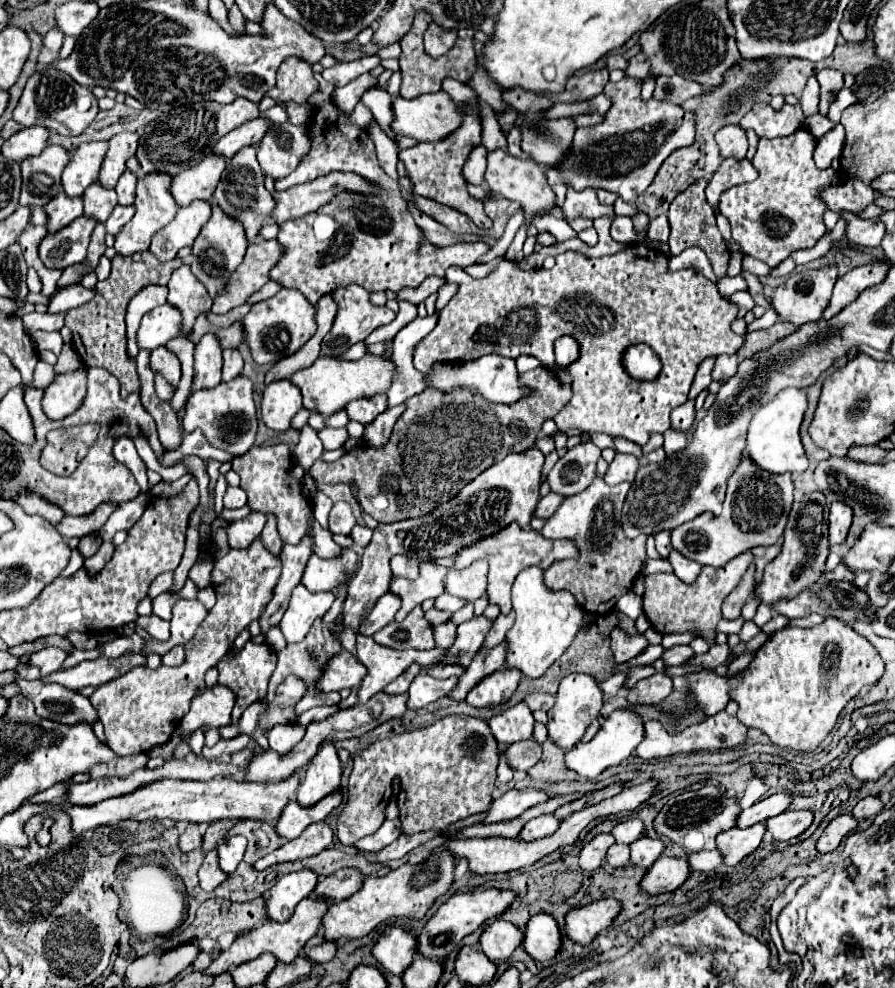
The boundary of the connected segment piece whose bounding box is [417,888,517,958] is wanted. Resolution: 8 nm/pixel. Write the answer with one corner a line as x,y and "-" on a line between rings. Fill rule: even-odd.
487,888
487,890
475,890
471,894
453,894
445,904
439,906
437,914
425,924
423,932
419,934
419,952
425,958
445,958
455,950
455,946
471,932
483,926
483,922
501,916
503,912
509,910
513,898
517,894
513,890
497,890
497,888

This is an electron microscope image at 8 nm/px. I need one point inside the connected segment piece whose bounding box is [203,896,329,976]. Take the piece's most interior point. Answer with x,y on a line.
284,940

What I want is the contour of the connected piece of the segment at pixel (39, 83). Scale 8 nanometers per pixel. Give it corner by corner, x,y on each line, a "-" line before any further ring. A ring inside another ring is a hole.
49,68
43,72
35,72
29,78
21,100
13,110
13,120
19,122
23,128
43,126
61,136
77,136
93,122
97,112
99,112
97,98
89,88
77,84
65,72
57,72
55,68

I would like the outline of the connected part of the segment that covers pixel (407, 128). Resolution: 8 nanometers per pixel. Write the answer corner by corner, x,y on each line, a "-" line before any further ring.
439,90
435,94
417,96
413,100
405,100
405,98
397,96
395,102
393,102
393,112
395,112
395,122
391,124
393,132
417,138
419,142
439,142
439,140
445,140
451,132
455,132
463,124
463,112
459,112
457,104
443,90

